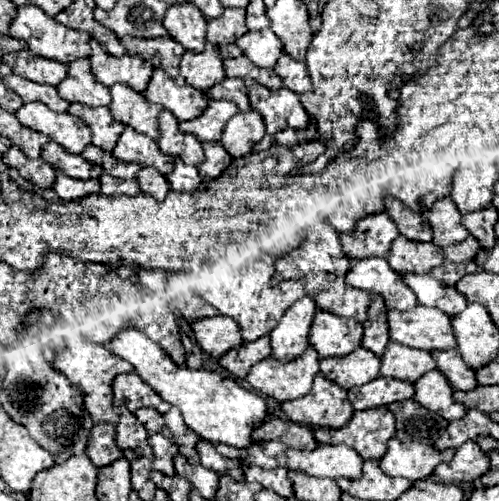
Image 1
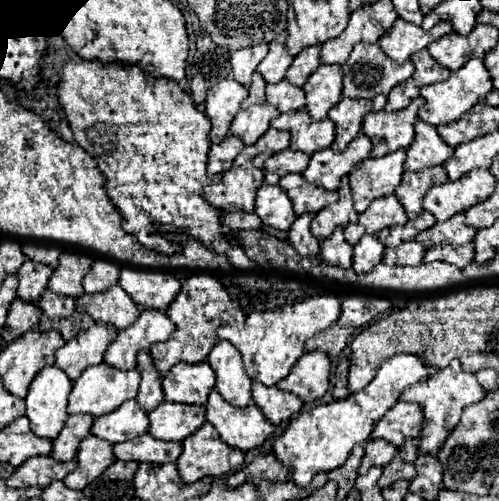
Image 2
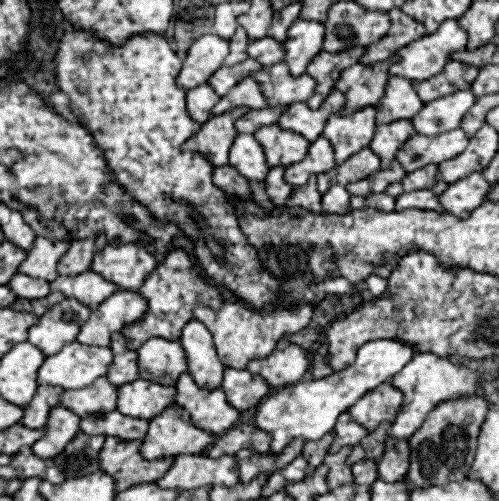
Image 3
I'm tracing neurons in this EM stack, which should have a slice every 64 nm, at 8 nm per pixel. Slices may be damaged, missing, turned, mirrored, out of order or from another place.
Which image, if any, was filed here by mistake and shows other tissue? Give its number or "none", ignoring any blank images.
none

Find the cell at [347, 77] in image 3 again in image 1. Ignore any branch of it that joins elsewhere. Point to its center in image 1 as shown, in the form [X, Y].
[133, 71]

